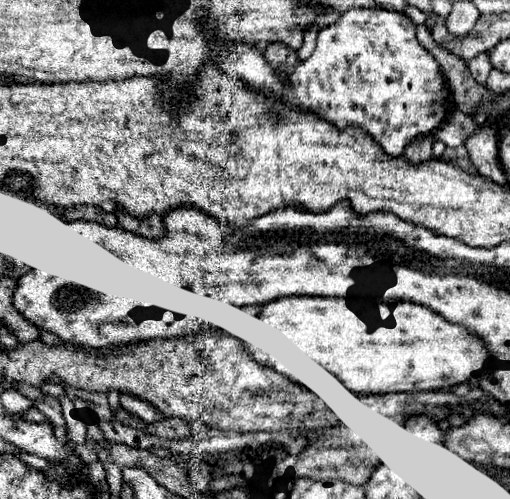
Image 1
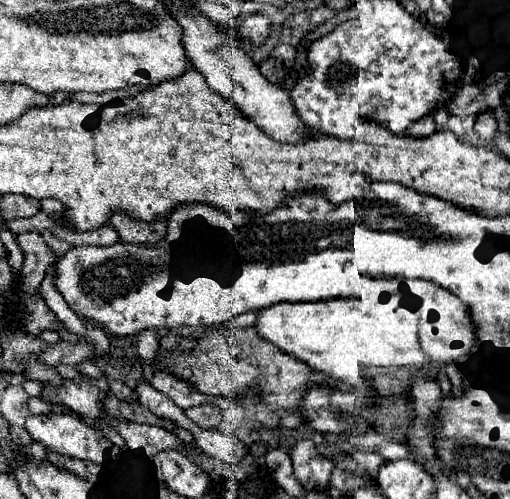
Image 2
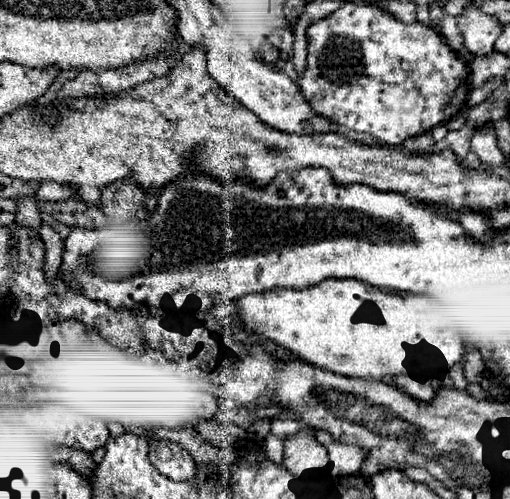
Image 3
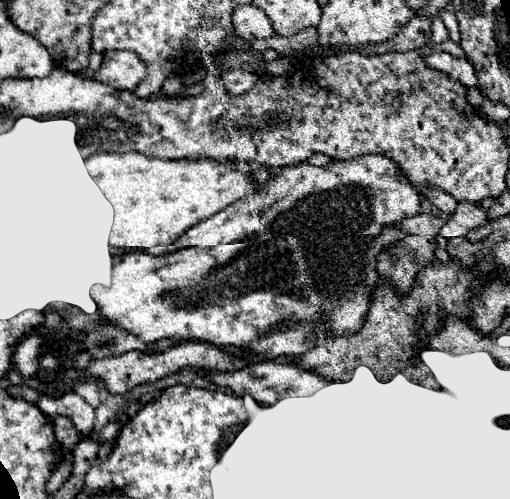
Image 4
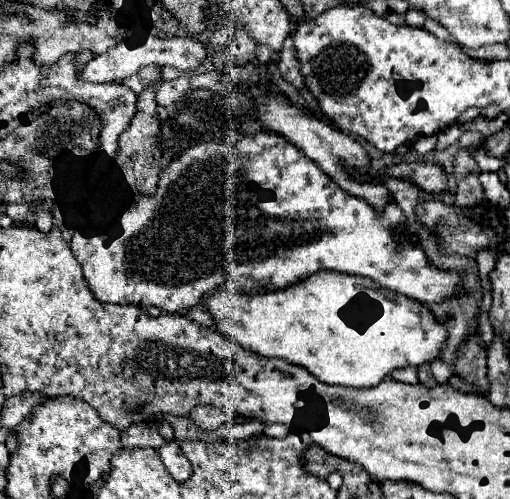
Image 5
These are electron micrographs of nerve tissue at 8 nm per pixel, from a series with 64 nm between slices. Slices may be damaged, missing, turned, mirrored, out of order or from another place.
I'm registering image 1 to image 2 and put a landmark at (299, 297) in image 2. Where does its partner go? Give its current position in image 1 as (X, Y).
(287, 296)

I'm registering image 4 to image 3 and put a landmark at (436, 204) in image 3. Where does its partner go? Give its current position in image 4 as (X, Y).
(107, 346)

